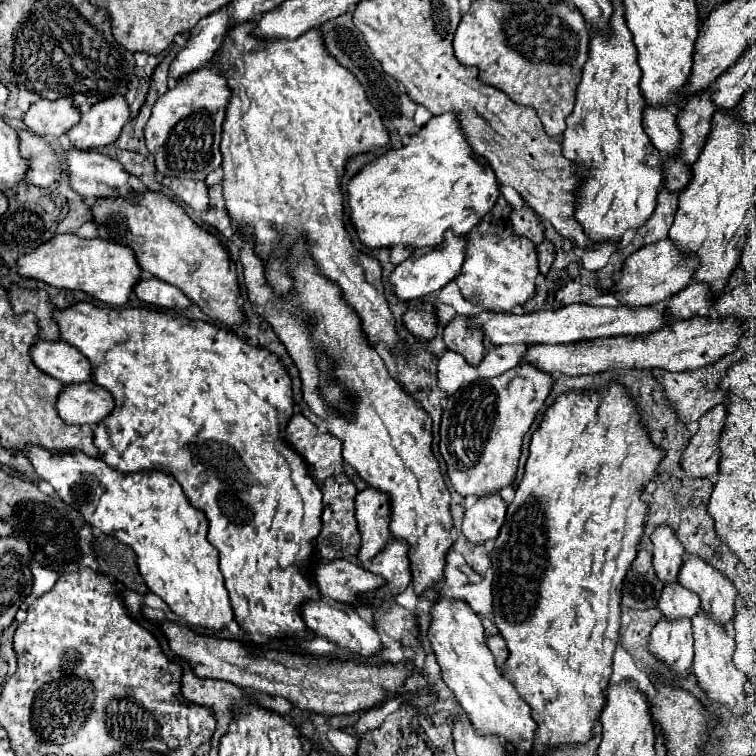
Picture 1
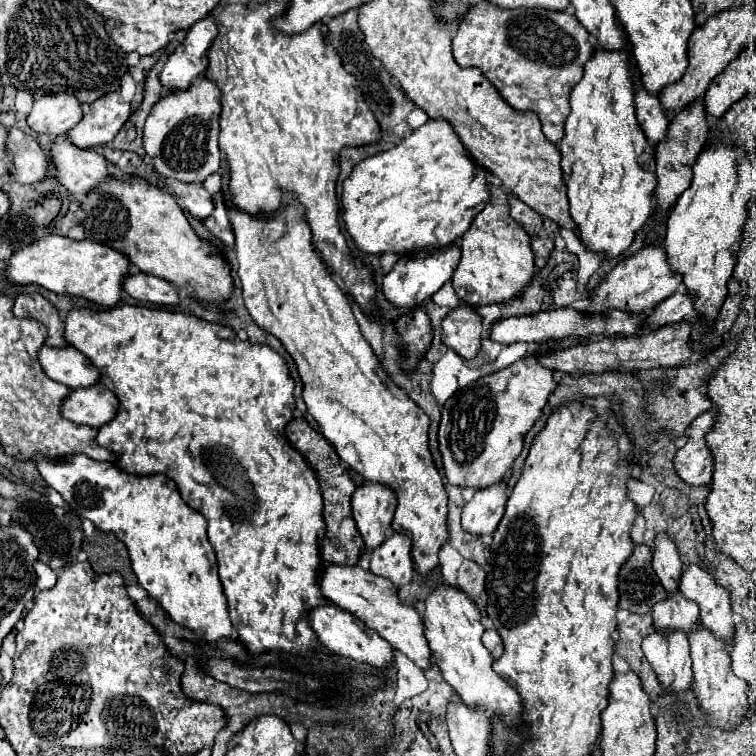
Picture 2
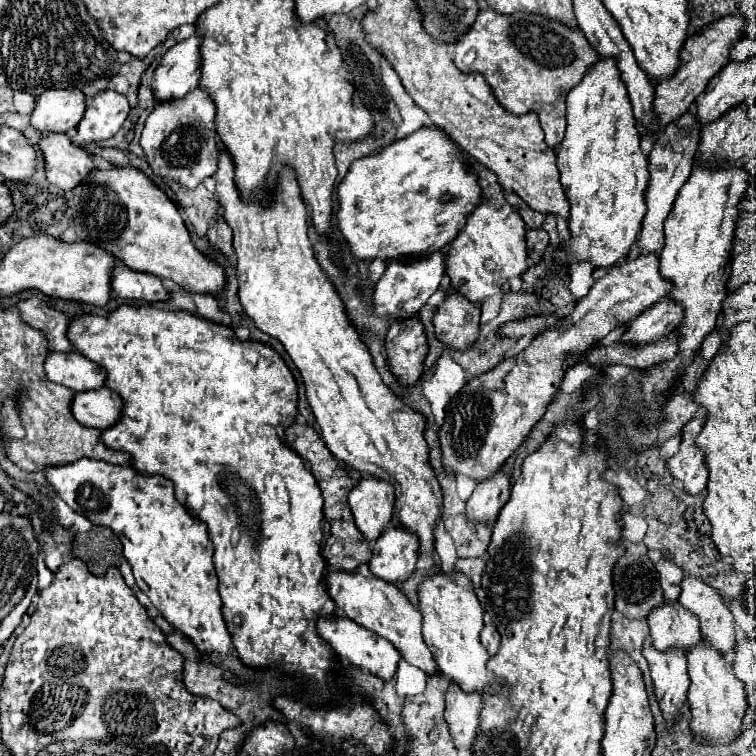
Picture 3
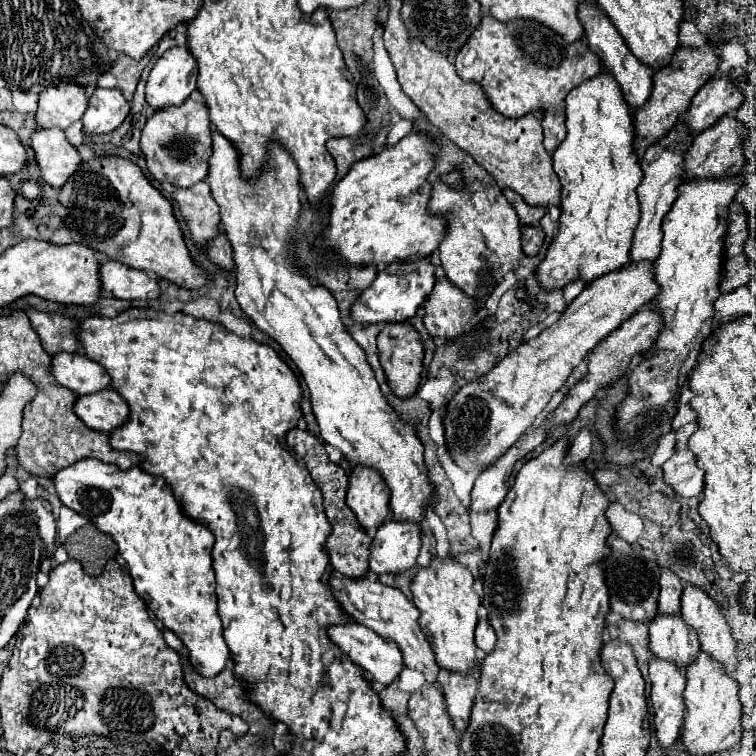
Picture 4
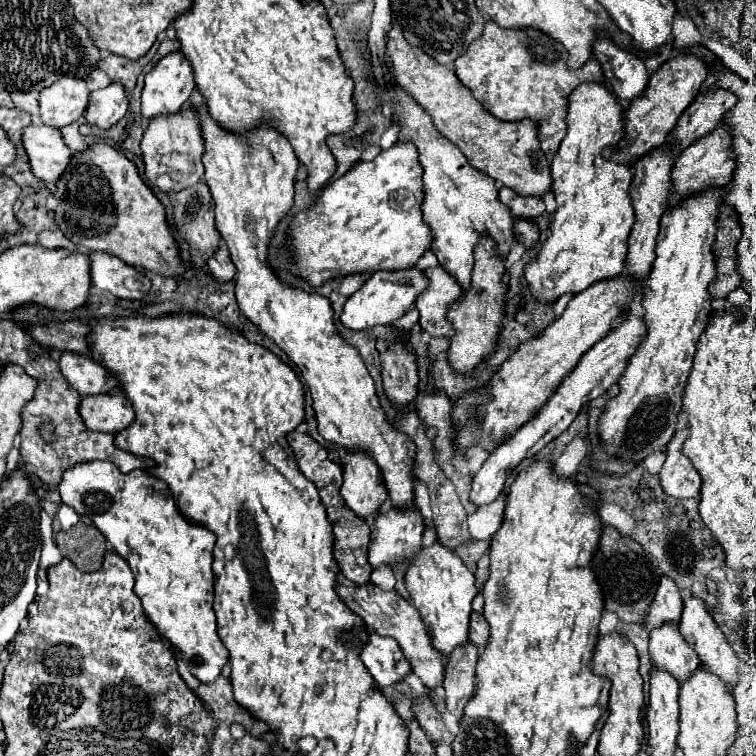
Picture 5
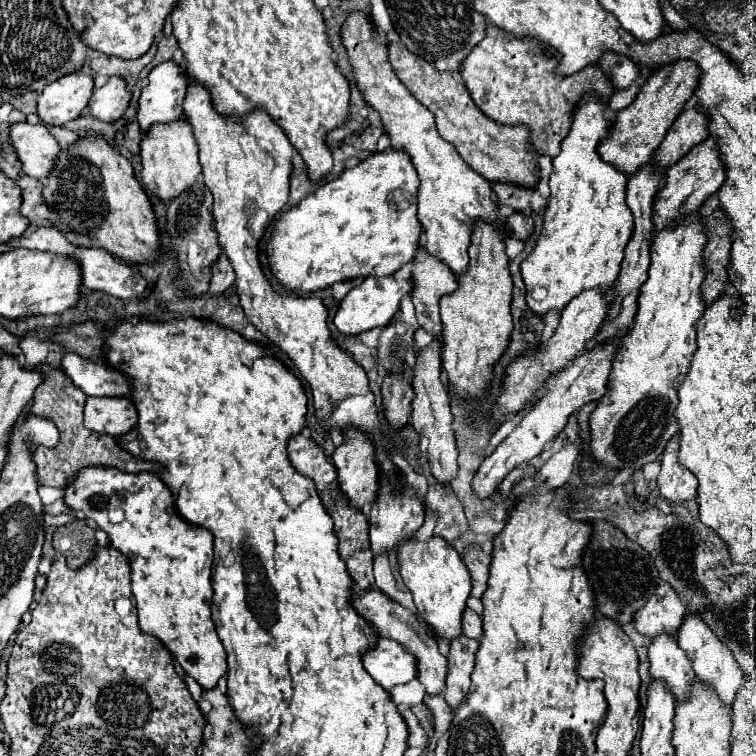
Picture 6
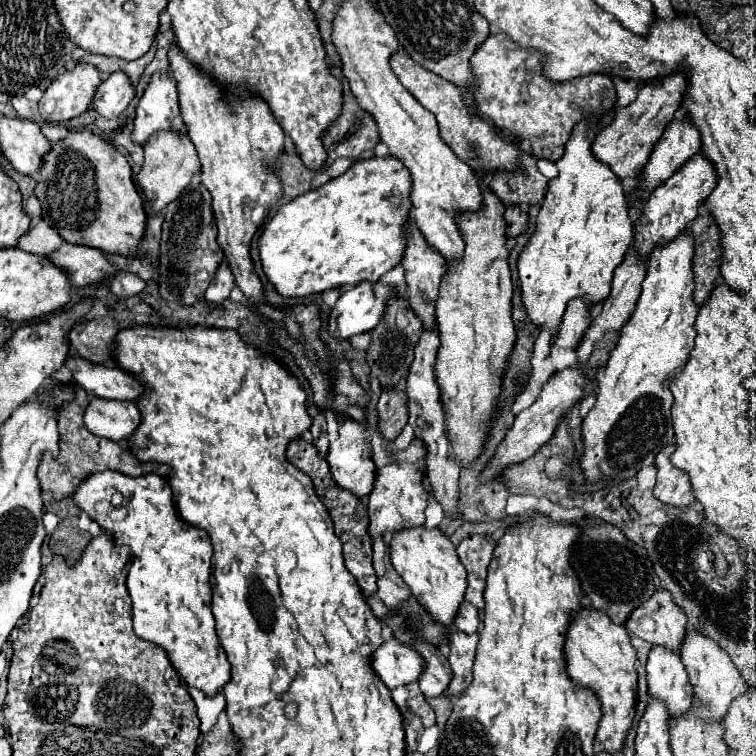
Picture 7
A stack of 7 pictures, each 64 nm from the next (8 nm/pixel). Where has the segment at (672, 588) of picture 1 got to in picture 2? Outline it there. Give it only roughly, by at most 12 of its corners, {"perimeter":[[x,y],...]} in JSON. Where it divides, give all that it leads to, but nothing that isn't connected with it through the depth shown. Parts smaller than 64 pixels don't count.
{"perimeter":[[672,592],[652,608],[654,628],[690,632],[698,604]]}

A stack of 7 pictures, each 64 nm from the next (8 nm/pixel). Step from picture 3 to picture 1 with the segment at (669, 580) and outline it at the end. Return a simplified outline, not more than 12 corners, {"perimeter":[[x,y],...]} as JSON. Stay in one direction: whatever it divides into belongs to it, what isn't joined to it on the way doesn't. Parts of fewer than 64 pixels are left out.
{"perimeter":[[668,524],[650,536],[662,582],[676,582],[684,546]]}

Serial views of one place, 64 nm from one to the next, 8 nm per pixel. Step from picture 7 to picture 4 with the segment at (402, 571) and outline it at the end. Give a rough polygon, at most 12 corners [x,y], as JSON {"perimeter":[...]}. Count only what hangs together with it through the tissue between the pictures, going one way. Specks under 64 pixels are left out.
{"perimeter":[[432,558],[412,578],[438,666],[478,680],[496,632],[474,578]]}

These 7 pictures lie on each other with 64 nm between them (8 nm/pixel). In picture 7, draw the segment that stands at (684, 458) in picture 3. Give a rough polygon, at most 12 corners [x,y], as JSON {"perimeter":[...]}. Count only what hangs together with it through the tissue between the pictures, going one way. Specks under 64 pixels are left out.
{"perimeter":[[674,444],[656,456],[654,496],[670,506],[694,502],[686,472],[670,460]]}

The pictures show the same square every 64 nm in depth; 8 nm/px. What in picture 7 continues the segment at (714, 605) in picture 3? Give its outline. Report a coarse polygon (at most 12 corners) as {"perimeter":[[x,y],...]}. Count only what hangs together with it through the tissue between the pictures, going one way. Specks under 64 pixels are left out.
{"perimeter":[[690,628],[680,644],[698,716],[724,718],[746,690],[720,644]]}

